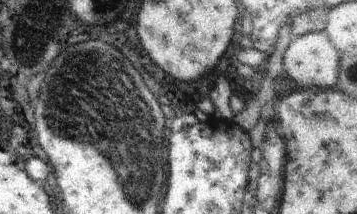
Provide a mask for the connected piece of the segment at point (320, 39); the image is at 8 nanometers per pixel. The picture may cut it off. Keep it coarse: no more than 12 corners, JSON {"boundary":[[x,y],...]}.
{"boundary":[[324,31],[296,36],[284,76],[307,90],[334,89],[340,51]]}

